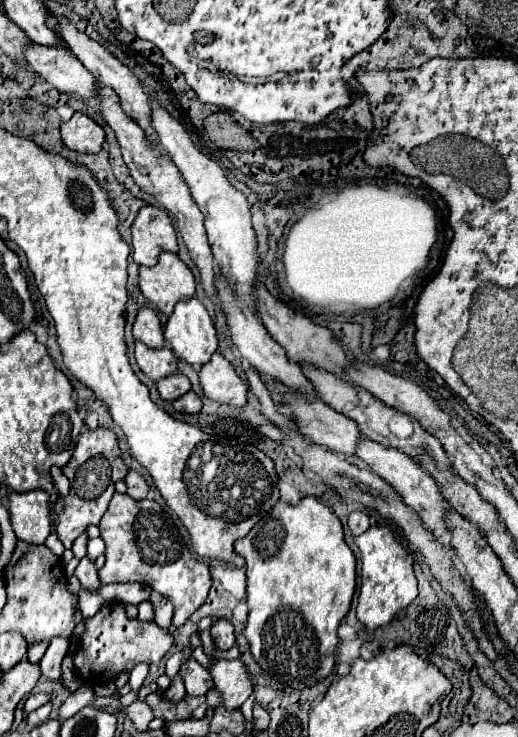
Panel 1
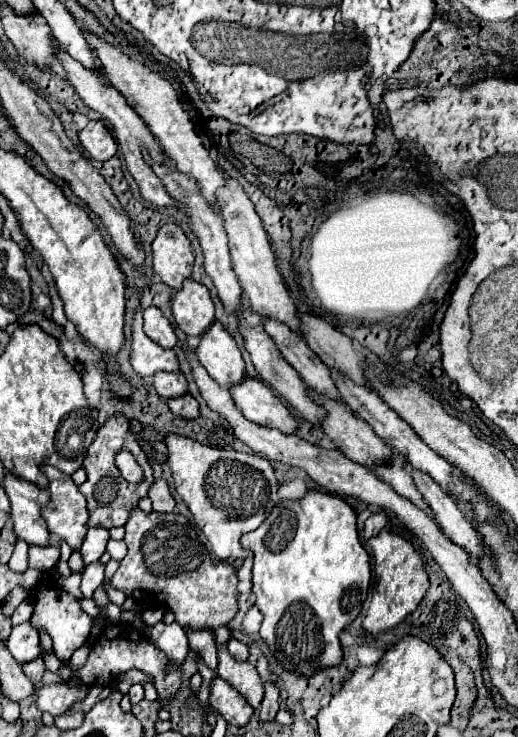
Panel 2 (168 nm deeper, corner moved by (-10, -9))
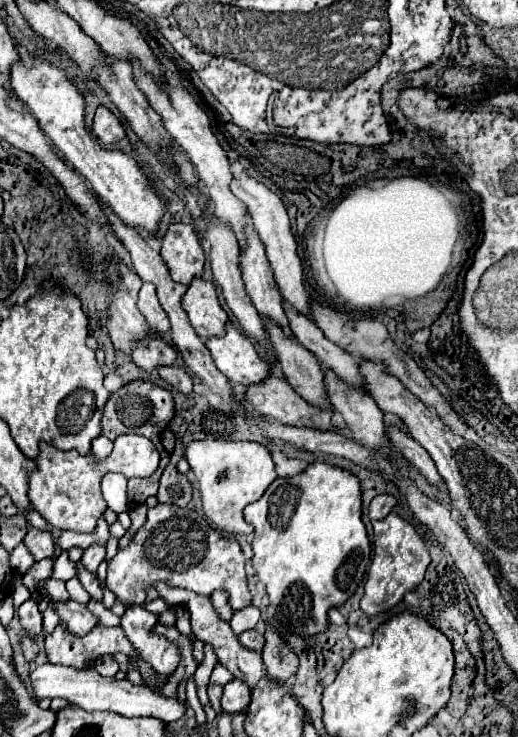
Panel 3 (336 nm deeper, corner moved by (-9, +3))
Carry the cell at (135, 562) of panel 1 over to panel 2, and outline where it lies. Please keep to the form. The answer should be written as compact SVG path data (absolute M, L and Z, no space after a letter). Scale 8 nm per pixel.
M135 508L129 516L129 522L125 524L125 544L129 548L127 556L121 560L119 570L113 574L111 584L113 588L121 590L125 596L135 600L151 600L155 604L161 604L169 608L175 614L175 622L189 628L207 628L215 630L219 626L225 626L233 620L237 614L237 570L229 562L211 560L207 546L201 544L197 530L189 524L189 520L183 514L161 514L151 512L145 514L143 510Z

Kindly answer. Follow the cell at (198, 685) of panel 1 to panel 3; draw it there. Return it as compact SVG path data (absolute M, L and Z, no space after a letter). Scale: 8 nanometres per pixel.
M232 680L224 686L222 694L222 710L228 714L242 712L250 704L250 688L242 684L242 680Z

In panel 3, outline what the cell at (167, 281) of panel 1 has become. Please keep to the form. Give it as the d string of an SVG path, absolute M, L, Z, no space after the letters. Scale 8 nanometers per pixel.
M194 278L186 294L182 296L182 308L186 310L200 338L206 340L210 336L222 336L228 314L222 310L212 282L204 278Z

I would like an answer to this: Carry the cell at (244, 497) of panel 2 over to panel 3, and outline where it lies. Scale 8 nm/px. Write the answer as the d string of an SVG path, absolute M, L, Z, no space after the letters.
M192 440L184 456L198 480L198 490L204 514L212 524L228 534L252 534L252 526L244 522L242 510L266 492L278 478L272 456L266 446L258 442L218 442L218 440Z

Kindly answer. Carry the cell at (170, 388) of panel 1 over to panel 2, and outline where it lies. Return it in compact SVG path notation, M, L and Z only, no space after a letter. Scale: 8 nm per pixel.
M157 372L153 376L153 388L161 398L175 398L187 394L187 380L183 372Z

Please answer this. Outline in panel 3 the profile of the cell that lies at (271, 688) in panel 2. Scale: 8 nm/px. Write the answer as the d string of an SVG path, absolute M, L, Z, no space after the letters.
M266 626L266 644L262 650L262 660L266 666L266 676L276 682L286 682L294 676L298 668L298 656L282 642L278 632L272 626Z

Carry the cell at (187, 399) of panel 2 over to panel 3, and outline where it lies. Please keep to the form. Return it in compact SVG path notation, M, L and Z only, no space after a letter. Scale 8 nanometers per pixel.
M170 366L170 368L160 368L160 378L166 380L172 388L176 388L182 394L192 394L192 378L190 374L180 368L180 366Z

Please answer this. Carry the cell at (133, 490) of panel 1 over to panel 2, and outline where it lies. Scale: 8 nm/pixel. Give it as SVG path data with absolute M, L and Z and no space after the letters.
M159 478L155 480L155 484L149 490L149 500L153 502L153 510L155 512L173 512L175 510L175 498L169 490L167 480Z

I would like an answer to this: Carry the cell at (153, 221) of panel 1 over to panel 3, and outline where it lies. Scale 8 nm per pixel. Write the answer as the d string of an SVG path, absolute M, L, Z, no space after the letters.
M174 222L168 226L162 238L160 256L170 270L170 276L186 286L194 276L202 274L206 260L202 246L196 238L194 226L184 222Z

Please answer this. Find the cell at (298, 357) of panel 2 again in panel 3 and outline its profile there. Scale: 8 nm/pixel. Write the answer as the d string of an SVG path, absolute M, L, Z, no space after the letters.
M252 224L246 226L246 236L248 236L248 248L246 252L240 254L240 264L242 264L242 278L252 298L252 304L260 316L278 324L288 338L294 338L290 322L282 308L284 300L278 292L278 286L274 284L270 264L266 264L266 254L262 252L262 242L258 240L258 234L254 232Z

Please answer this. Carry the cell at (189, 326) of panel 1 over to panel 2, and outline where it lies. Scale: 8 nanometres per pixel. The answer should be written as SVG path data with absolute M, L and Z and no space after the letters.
M217 320L211 324L211 328L199 338L199 346L195 348L199 362L205 366L205 370L209 372L209 376L223 388L229 388L237 382L241 382L245 378L245 362L243 356L233 340L233 336L223 328L223 324Z

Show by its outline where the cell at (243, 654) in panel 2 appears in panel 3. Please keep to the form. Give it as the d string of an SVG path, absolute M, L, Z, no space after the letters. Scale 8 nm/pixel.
M246 630L246 632L242 632L240 636L238 636L238 640L240 640L240 644L244 646L244 648L248 648L248 650L262 650L262 644L264 644L264 636L260 636L256 630Z

